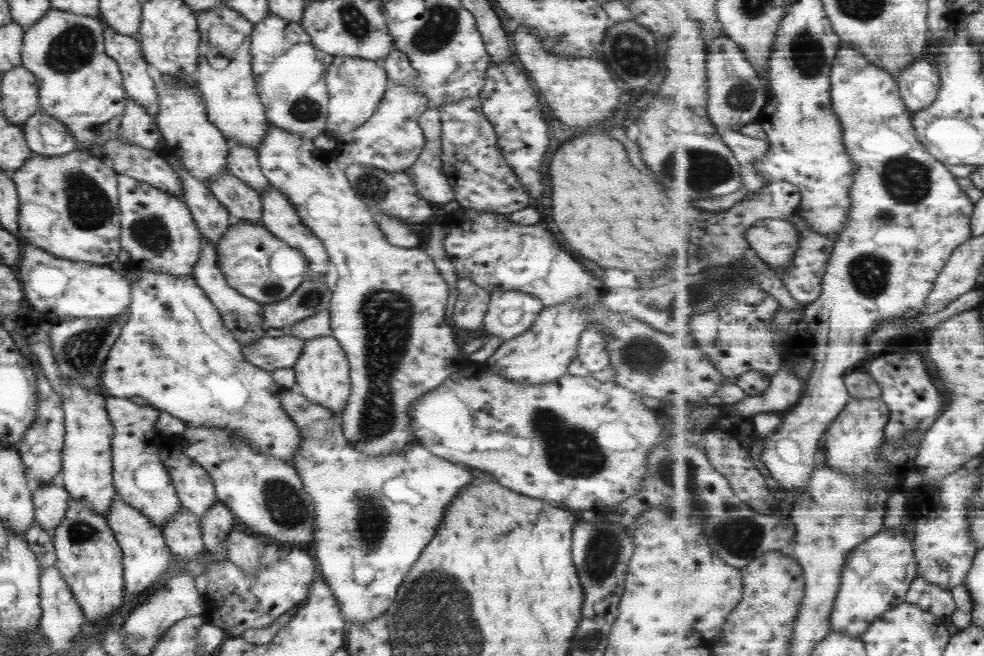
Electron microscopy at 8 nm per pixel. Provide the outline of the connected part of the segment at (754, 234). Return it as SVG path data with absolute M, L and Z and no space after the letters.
M766 218L746 232L746 239L750 248L783 280L783 269L792 264L800 247L799 229L789 220Z

